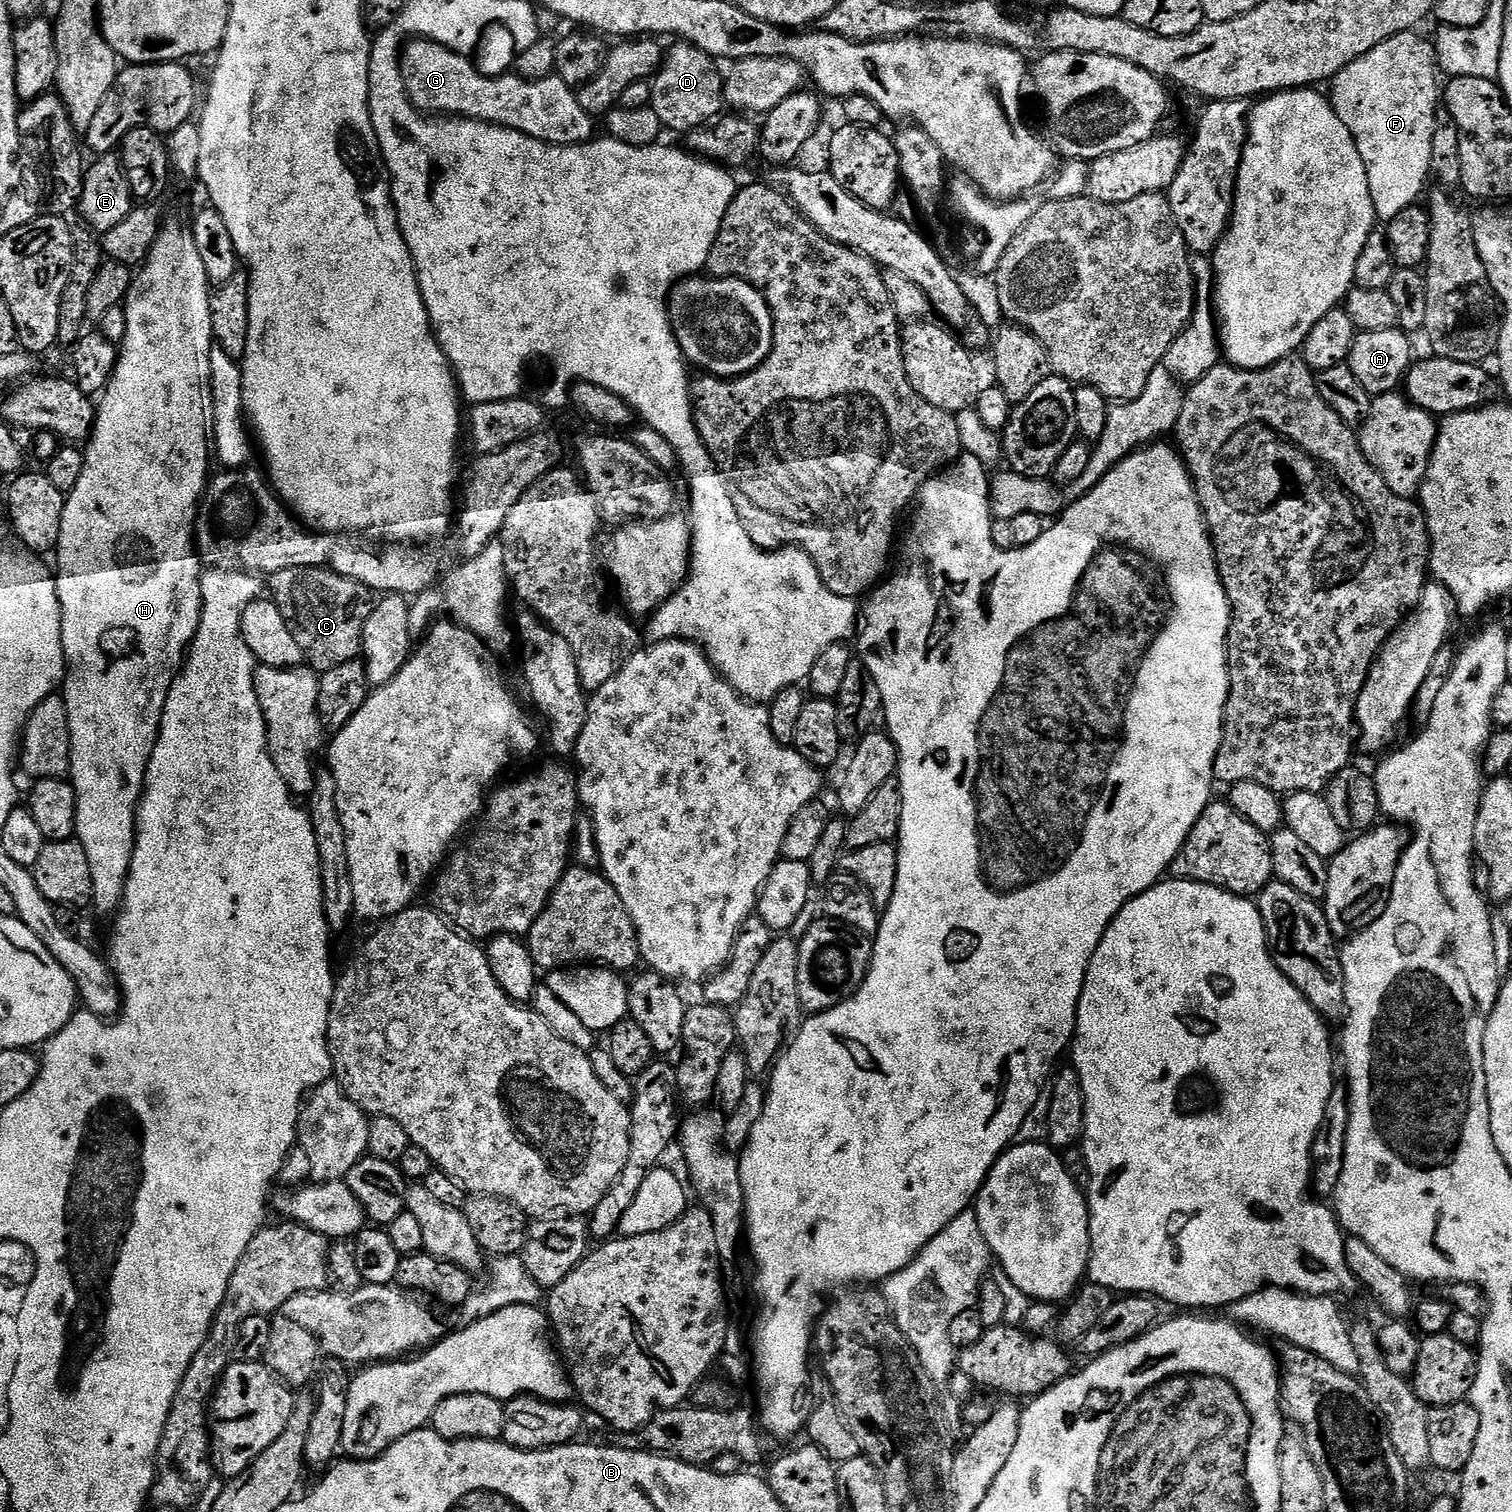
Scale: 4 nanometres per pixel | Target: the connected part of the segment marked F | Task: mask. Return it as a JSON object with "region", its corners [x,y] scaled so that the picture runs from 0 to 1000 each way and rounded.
{"region":[[[938,21],[922,22],[917,28],[911,28],[909,33],[903,33],[901,38],[896,38],[880,54],[880,65],[881,72],[890,81],[890,86],[901,102],[901,110],[903,110],[903,118],[906,118],[906,131],[909,134],[911,146],[917,147],[925,144],[927,139],[935,137],[939,129],[942,129],[942,124],[947,116],[946,94],[948,94],[950,75],[954,69],[954,53],[950,51],[951,48],[951,32]]]}

